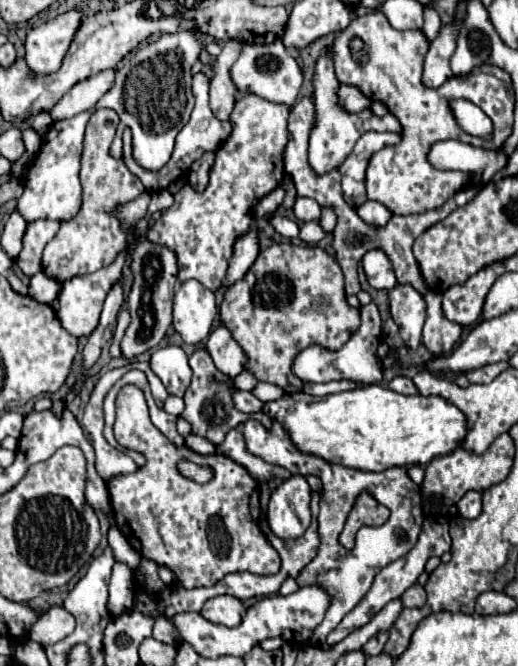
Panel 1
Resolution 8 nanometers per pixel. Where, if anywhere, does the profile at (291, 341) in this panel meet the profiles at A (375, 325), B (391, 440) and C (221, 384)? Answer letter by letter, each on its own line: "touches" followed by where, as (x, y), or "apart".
A: touches (325, 348)
B: touches (293, 392)
C: apart

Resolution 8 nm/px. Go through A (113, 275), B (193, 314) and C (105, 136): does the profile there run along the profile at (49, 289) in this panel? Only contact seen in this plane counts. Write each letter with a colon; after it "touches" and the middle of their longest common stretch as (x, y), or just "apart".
A: touches (58, 290)
B: apart
C: touches (50, 276)

